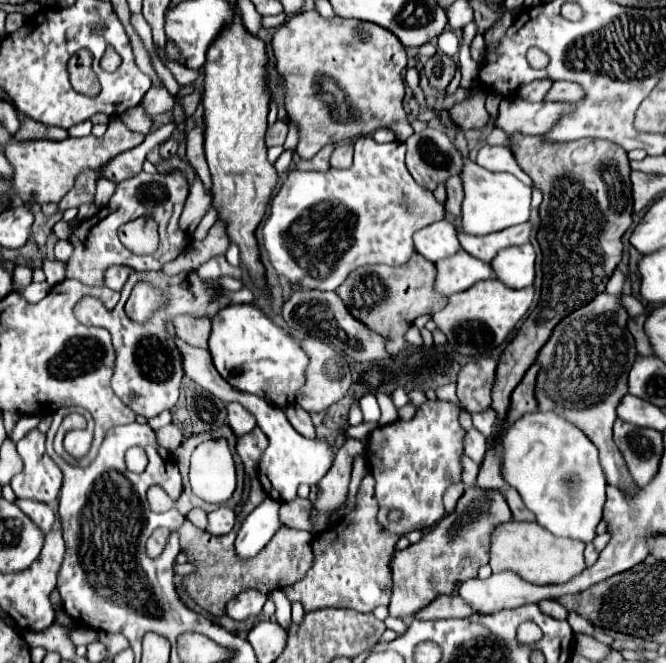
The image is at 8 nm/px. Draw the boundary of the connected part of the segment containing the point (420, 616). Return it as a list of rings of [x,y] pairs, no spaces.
[[[458,594],[454,596],[440,596],[432,604],[428,604],[424,610],[420,610],[414,618],[416,620],[432,620],[432,618],[470,618],[472,614],[478,614],[478,610],[472,610],[468,602],[464,602]]]

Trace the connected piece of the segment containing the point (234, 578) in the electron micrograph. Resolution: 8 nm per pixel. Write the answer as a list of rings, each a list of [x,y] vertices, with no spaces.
[[[251,480],[251,489],[249,497],[243,510],[236,517],[236,523],[230,534],[226,536],[210,536],[204,530],[192,526],[188,520],[182,524],[180,532],[180,546],[182,552],[186,552],[188,562],[196,566],[194,572],[184,576],[184,590],[190,594],[190,598],[204,608],[206,612],[210,612],[212,616],[224,616],[224,606],[228,600],[232,600],[234,596],[238,596],[244,590],[258,590],[262,594],[270,594],[274,590],[282,590],[284,586],[290,586],[294,582],[300,582],[304,578],[304,574],[310,570],[310,562],[312,562],[312,534],[302,532],[302,530],[294,530],[288,526],[282,526],[272,540],[268,542],[268,546],[264,546],[264,550],[250,560],[242,560],[236,558],[232,546],[234,546],[234,538],[236,538],[242,521],[246,516],[254,510],[266,498],[266,494],[262,492],[262,486],[258,480]]]

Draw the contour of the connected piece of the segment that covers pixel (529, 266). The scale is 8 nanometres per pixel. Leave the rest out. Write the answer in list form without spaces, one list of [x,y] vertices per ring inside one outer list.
[[[532,244],[500,250],[490,262],[496,278],[508,288],[524,288],[534,282],[534,248]]]

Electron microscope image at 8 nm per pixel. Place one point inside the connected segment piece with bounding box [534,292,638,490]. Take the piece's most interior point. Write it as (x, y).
(583, 375)

